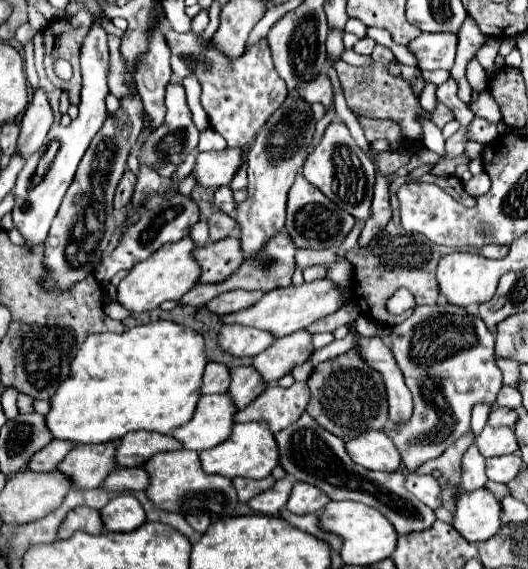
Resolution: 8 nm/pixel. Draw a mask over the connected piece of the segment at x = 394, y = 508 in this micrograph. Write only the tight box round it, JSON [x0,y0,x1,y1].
[274,413,436,535]

